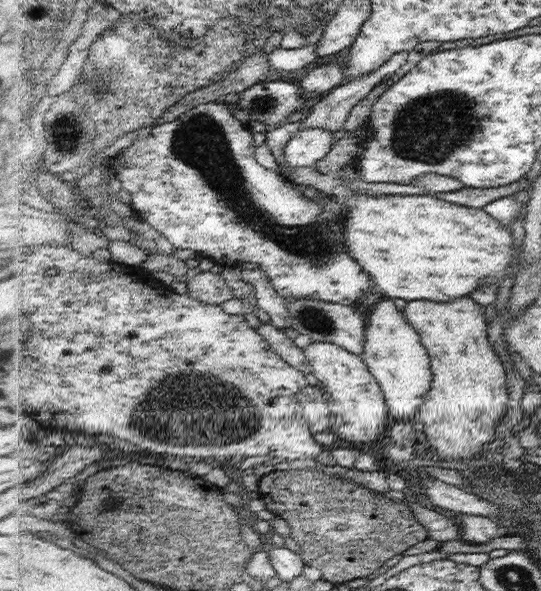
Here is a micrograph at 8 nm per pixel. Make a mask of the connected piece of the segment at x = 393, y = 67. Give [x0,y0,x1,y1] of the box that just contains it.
[303,51,409,132]

